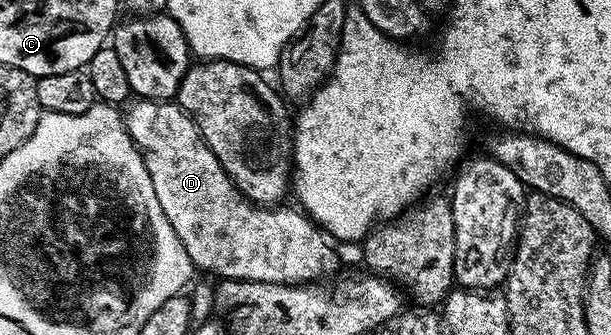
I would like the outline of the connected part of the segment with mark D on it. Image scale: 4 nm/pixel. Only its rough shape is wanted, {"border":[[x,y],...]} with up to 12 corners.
{"border":[[169,99],[124,118],[194,267],[321,283],[330,238],[235,188]]}

